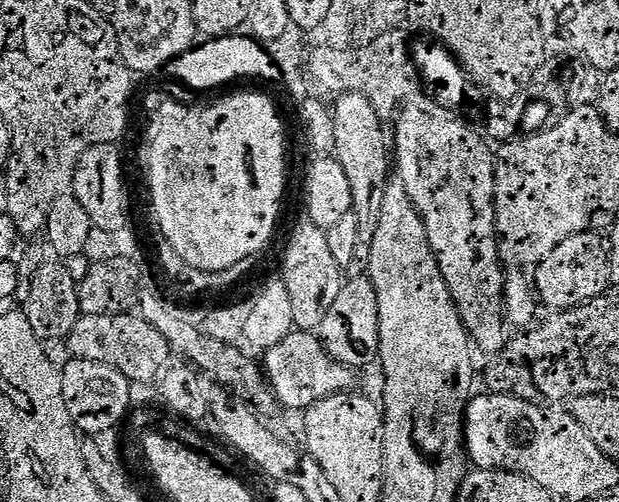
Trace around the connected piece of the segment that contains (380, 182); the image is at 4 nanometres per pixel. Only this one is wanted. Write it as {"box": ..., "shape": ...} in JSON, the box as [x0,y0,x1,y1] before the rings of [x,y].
{"box":[332,93,391,261],"shape":[[[358,93],[340,94],[332,106],[334,137],[336,145],[335,157],[347,174],[351,186],[353,213],[358,217],[358,245],[355,249],[355,260],[367,261],[370,257],[371,242],[374,241],[378,223],[384,216],[385,193],[387,191],[387,175],[391,173],[391,163],[387,161],[387,135],[383,133],[382,118],[366,96]]]}

